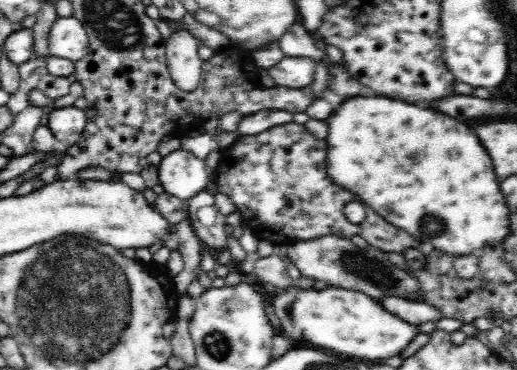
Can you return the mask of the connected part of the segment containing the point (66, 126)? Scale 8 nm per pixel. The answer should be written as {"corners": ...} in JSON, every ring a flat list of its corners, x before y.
{"corners":[[75,106,55,108,49,112,47,118,49,118,51,132,61,142,63,148,75,146,83,134,83,130,85,130,85,124,87,124,85,110,79,110]]}

